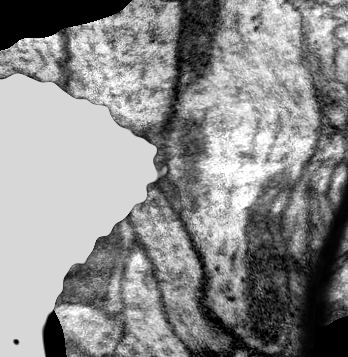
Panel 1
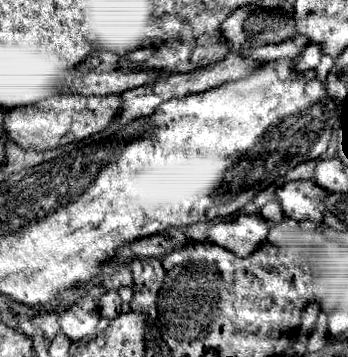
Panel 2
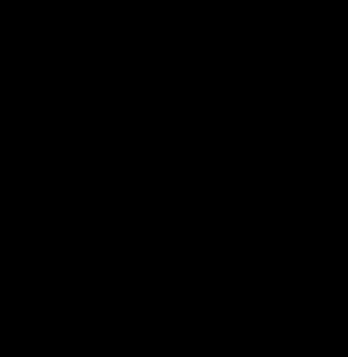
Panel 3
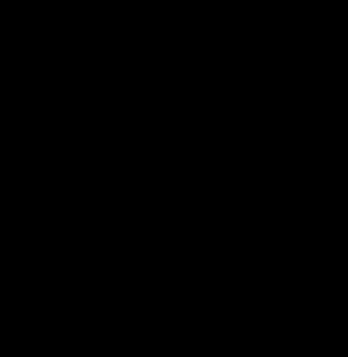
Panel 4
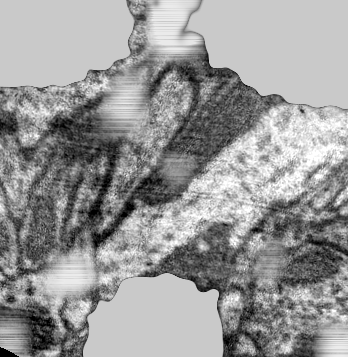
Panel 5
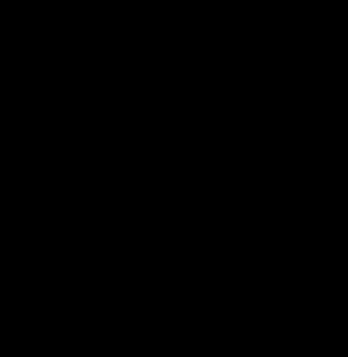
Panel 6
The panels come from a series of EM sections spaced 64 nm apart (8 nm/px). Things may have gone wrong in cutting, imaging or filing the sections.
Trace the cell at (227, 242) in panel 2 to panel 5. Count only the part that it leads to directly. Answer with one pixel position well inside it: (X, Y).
(227, 316)

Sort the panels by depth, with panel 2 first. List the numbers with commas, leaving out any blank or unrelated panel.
2, 5, 1

